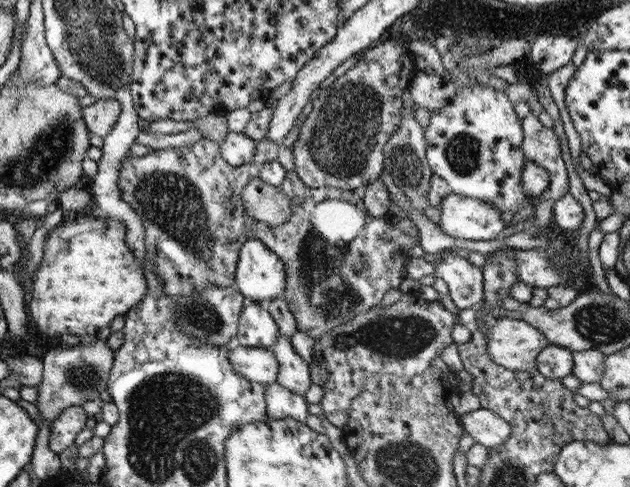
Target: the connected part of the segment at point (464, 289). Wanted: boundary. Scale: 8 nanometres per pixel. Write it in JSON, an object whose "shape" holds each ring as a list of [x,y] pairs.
{"shape":[[[443,251],[440,262],[435,262],[436,254],[423,254],[431,265],[431,272],[439,276],[448,289],[448,295],[457,309],[476,308],[482,301],[482,273],[479,267],[461,258]]]}

